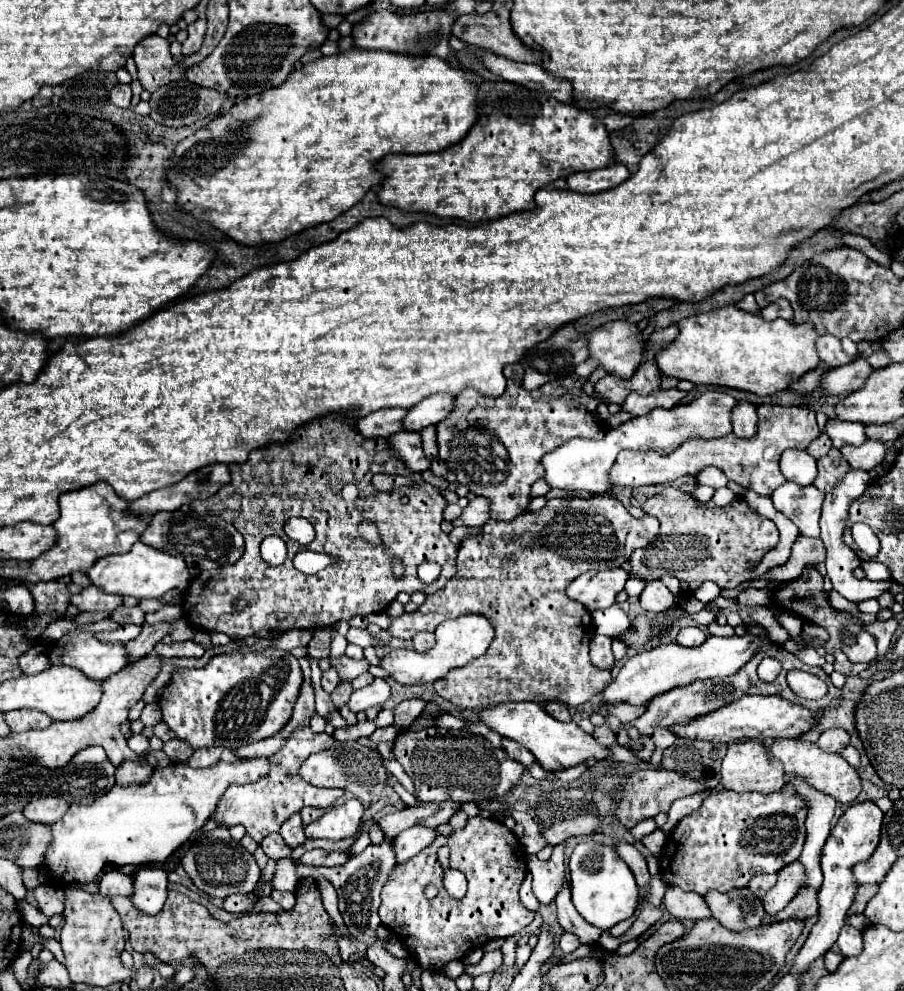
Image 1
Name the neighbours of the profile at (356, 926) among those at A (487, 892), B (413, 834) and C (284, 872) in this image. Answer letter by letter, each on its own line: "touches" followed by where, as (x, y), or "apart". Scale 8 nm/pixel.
A: touches (380, 895)
B: touches (394, 851)
C: touches (296, 871)

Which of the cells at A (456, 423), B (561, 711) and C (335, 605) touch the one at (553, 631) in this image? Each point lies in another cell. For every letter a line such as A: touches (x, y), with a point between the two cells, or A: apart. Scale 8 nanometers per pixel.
A: touches (508, 520)
B: touches (560, 703)
C: touches (452, 576)

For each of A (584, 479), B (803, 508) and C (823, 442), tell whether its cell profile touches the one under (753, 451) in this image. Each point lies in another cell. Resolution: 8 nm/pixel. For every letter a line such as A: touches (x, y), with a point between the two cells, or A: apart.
A: touches (658, 452)
B: touches (776, 488)
C: touches (812, 441)

